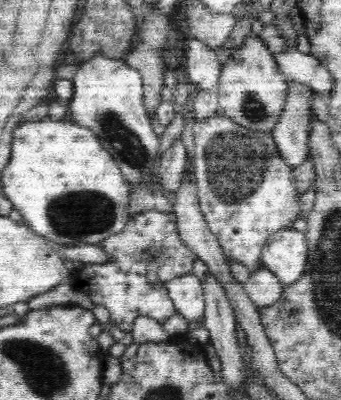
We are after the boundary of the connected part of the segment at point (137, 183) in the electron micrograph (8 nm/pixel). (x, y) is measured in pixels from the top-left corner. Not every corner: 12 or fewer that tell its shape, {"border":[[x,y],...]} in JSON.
{"border":[[94,55],[53,92],[132,190],[164,195],[138,69]]}

